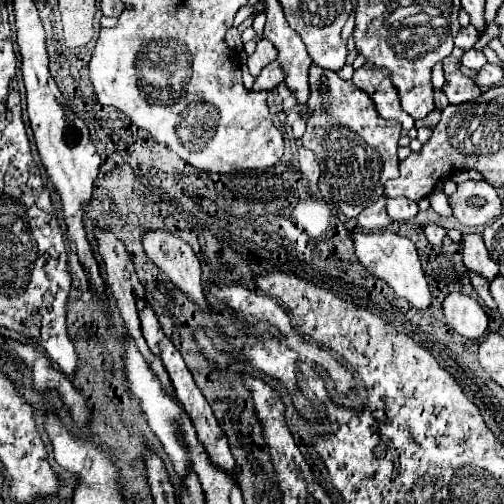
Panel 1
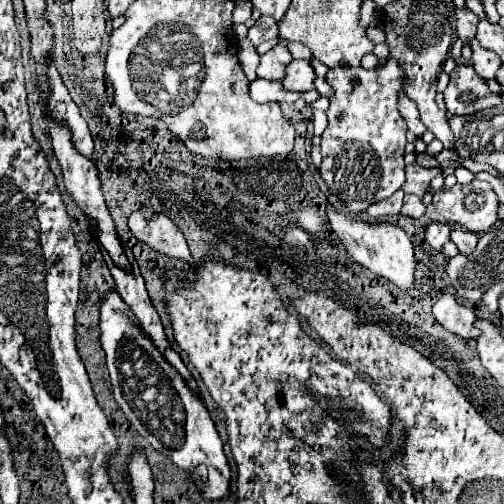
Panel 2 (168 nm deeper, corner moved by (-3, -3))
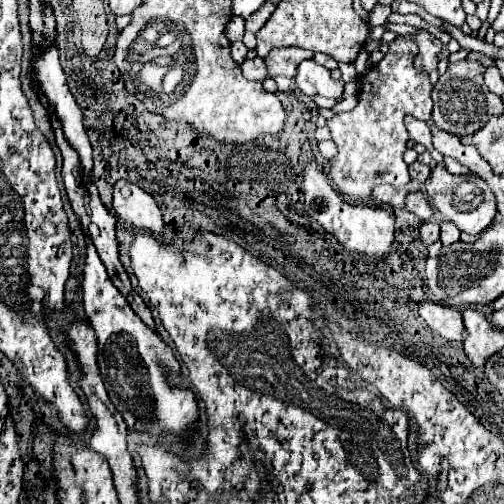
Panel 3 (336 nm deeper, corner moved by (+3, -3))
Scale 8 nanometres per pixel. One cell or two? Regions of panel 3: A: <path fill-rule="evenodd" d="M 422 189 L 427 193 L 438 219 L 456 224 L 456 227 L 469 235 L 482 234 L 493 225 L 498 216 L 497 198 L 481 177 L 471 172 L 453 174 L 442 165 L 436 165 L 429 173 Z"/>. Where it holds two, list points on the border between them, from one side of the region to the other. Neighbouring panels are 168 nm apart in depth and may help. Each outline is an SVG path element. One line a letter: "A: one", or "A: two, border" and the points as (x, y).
A: one

